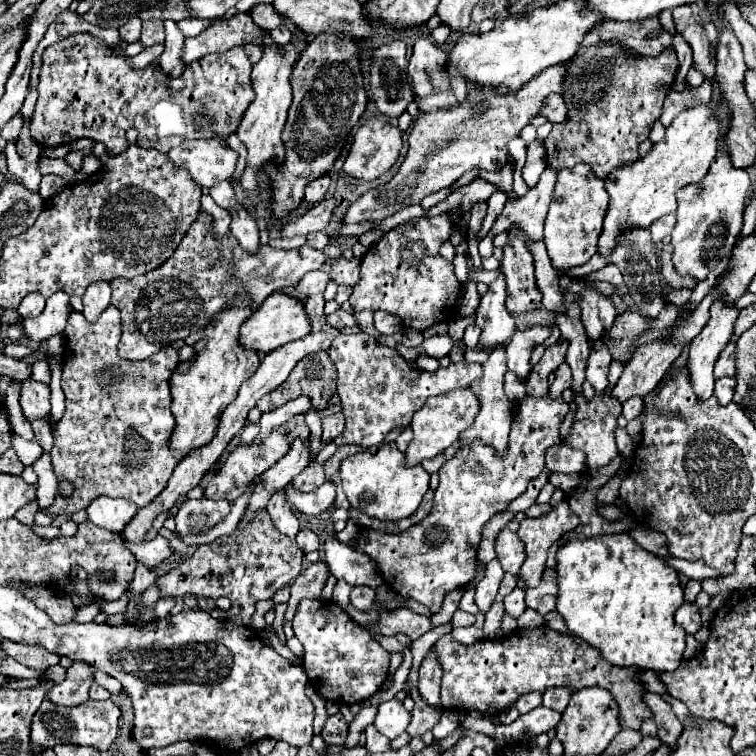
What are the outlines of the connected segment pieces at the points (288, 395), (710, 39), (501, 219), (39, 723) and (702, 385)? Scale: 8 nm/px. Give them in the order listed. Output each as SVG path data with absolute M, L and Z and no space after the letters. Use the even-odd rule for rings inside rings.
M317 352L313 356L305 356L297 368L289 374L285 384L273 390L269 396L263 396L257 402L261 412L271 412L299 396L307 396L315 410L323 410L329 406L329 398L337 390L337 370L327 352Z
M695 2L675 8L673 20L677 32L687 40L687 44L693 50L693 66L701 70L705 78L713 80L715 76L713 46L717 44L719 34L709 6L705 2Z
M545 168L545 172L541 174L535 188L531 188L523 198L505 202L503 212L493 222L491 234L479 246L481 258L491 256L491 250L493 250L491 236L507 232L507 228L511 224L519 224L533 242L543 240L543 224L545 224L545 216L547 216L547 208L551 202L555 180L557 180L557 172L551 168Z
M45 698L37 714L33 716L31 740L35 746L47 746L47 748L53 748L57 744L79 744L79 746L93 746L99 750L107 750L117 736L119 716L121 716L121 710L111 700L105 700L105 702L89 700L83 706L65 708L65 706L53 706Z
M717 300L717 304L713 304L711 308L709 322L691 340L687 366L691 372L691 384L699 400L707 400L713 396L713 366L717 362L717 356L723 352L723 348L729 344L733 336L733 324L737 316L739 310L735 308L735 304L725 304L725 300Z

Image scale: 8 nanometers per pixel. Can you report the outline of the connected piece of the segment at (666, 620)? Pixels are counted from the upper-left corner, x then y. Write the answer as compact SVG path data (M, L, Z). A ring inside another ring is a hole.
M599 534L587 540L569 540L557 552L557 562L557 612L565 618L569 630L573 630L575 636L595 646L601 656L615 666L637 666L655 672L673 672L679 668L687 634L673 620L677 608L683 604L683 588L673 566L643 550L629 534Z

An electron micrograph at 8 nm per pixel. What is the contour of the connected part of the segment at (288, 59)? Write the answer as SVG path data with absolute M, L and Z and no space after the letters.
M295 38L289 44L281 46L281 50L277 48L263 48L263 56L257 64L253 64L253 72L251 72L251 84L255 90L255 100L251 102L251 106L247 108L241 126L237 130L237 136L247 144L247 168L245 174L241 176L241 186L245 192L249 194L257 194L257 172L259 168L263 168L263 164L267 162L283 162L285 158L285 146L281 140L281 132L287 120L287 110L291 106L291 72L293 72L293 64L297 64L303 48L307 46L305 40Z

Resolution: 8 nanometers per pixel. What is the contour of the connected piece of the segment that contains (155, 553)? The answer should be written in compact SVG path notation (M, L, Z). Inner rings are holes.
M157 536L155 540L151 542L143 542L143 544L129 544L127 546L135 558L139 562L143 562L147 568L157 568L161 562L165 562L171 554L173 554L173 548L171 544L163 538L163 536Z

